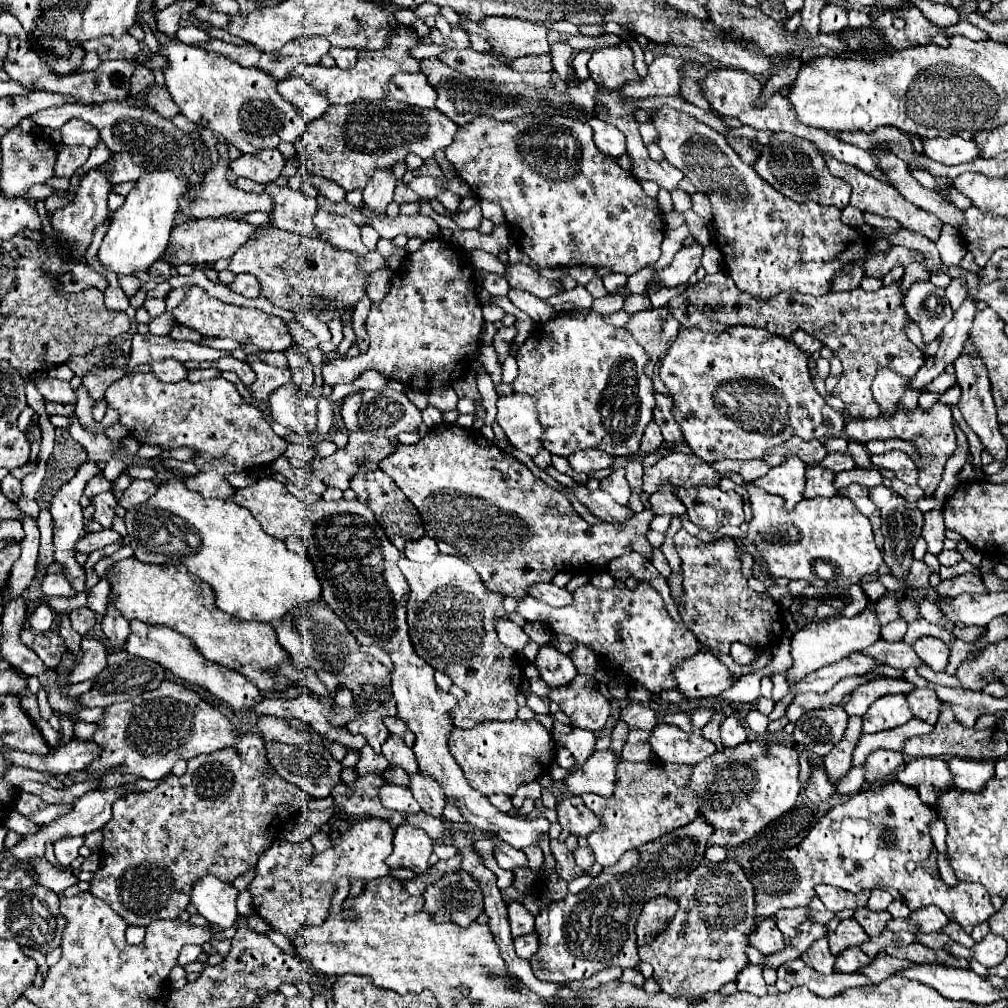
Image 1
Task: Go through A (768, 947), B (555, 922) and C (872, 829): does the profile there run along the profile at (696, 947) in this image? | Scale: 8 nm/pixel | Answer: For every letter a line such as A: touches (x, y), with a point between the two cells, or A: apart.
A: touches (751, 932)
B: touches (682, 879)
C: touches (753, 895)

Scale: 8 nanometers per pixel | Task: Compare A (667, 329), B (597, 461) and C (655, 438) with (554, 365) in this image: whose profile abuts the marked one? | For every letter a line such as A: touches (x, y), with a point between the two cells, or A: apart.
A: touches (647, 355)
B: touches (594, 448)
C: touches (642, 435)

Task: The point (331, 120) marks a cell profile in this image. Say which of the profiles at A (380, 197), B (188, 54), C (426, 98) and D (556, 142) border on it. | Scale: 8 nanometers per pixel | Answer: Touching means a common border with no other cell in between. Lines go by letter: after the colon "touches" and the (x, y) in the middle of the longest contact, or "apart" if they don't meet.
A: touches (372, 174)
B: touches (303, 134)
C: touches (409, 103)
D: touches (453, 138)

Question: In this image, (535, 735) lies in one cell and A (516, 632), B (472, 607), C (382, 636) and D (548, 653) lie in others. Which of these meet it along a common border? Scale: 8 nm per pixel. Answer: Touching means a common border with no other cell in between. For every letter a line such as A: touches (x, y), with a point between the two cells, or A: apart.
A: apart
B: touches (483, 722)
C: touches (461, 768)
D: apart

